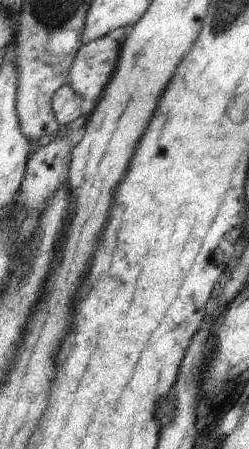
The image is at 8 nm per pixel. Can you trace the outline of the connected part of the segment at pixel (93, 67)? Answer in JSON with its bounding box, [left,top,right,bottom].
[69,35,119,102]

